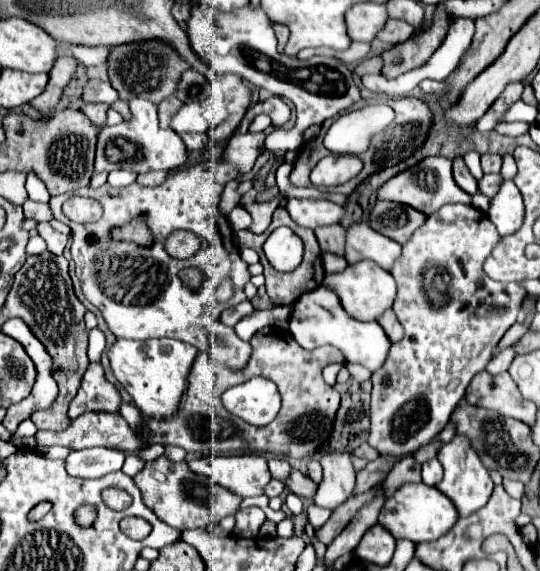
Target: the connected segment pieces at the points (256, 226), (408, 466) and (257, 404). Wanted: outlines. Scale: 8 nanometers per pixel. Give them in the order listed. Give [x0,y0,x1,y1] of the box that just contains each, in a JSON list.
[[243,193,287,233],[383,459,421,501],[221,377,281,425]]

